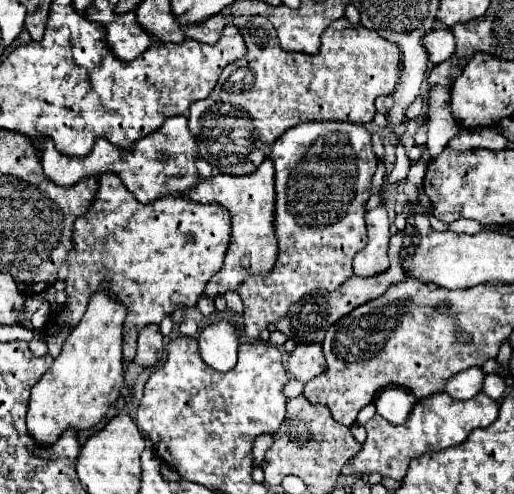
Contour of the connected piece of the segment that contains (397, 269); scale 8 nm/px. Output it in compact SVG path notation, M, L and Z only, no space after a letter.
M404 230L398 231L390 238L389 241L389 259L390 266L387 272L383 272L381 276L369 276L369 278L359 278L359 276L351 276L349 282L341 284L341 288L333 290L333 292L319 292L319 294L305 294L301 300L297 300L289 312L275 324L269 326L269 330L281 330L287 338L295 340L297 344L309 344L309 342L323 342L325 332L331 324L335 324L341 316L349 314L353 308L357 308L359 304L365 304L367 300L373 300L377 296L381 296L389 284L393 282L403 282L411 276L405 276L405 268L401 264L403 256L401 256L401 247L405 241Z

